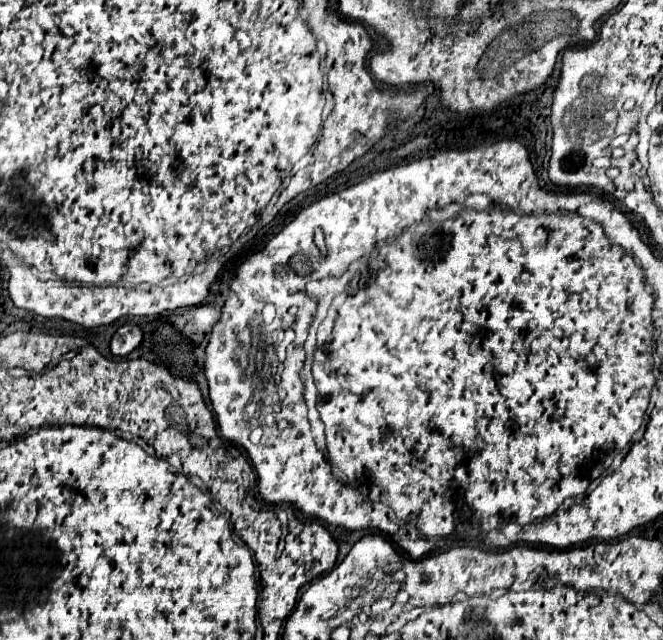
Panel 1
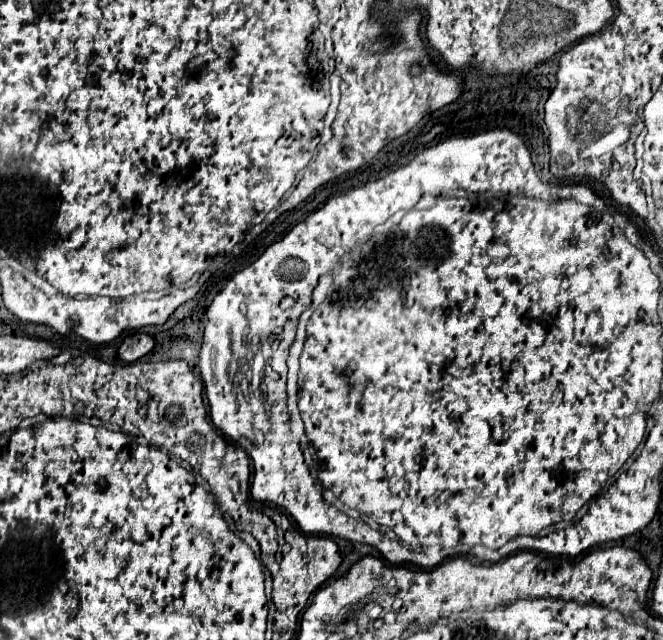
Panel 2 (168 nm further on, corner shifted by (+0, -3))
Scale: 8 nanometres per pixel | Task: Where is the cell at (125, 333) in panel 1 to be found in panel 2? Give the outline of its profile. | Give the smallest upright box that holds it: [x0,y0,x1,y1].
[119,332,155,362]

